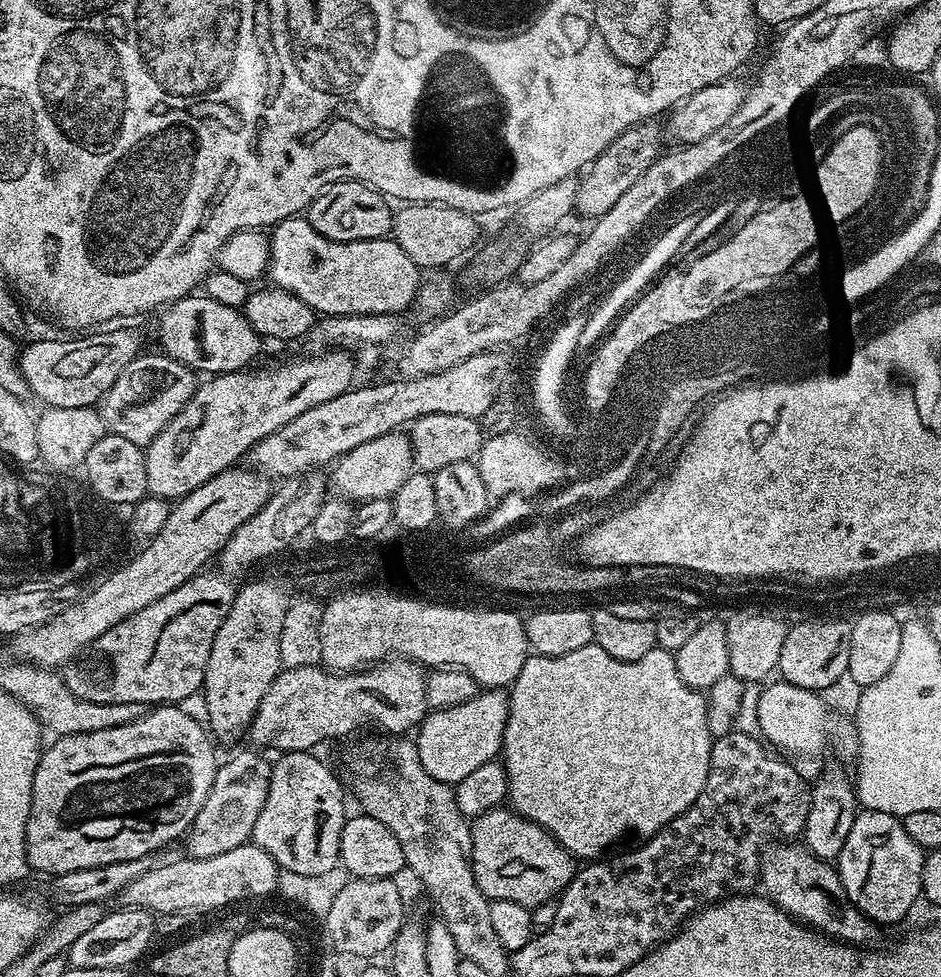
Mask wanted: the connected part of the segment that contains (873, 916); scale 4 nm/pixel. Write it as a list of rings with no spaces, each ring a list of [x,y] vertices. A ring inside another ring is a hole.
[[[857,811],[854,826],[850,826],[850,835],[842,845],[840,855],[834,861],[834,867],[840,873],[842,886],[846,890],[848,903],[854,905],[861,914],[877,926],[896,924],[921,899],[922,866],[924,865],[925,849],[919,848],[906,834],[904,821],[901,817],[882,814],[881,812]]]

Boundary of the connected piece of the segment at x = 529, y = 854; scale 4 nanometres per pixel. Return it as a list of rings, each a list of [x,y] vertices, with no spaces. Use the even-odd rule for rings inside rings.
[[[511,807],[486,810],[486,814],[471,821],[470,827],[474,882],[489,901],[509,900],[534,909],[547,900],[556,900],[577,874],[578,864],[572,853],[545,828],[513,812]]]

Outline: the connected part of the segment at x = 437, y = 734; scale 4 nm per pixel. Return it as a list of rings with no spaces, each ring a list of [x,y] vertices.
[[[498,688],[477,691],[474,698],[458,706],[429,711],[420,721],[414,736],[418,758],[426,774],[438,778],[443,784],[455,786],[462,782],[462,778],[478,770],[478,766],[501,755],[507,721],[508,692]]]

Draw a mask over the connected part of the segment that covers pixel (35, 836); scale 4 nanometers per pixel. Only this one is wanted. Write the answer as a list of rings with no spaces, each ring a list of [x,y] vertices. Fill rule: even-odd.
[[[168,702],[163,706],[153,707],[145,711],[134,722],[126,722],[124,726],[110,726],[110,730],[94,730],[90,734],[70,734],[53,739],[53,744],[43,749],[40,760],[33,776],[33,796],[30,802],[29,818],[26,822],[25,848],[28,851],[28,862],[33,869],[47,874],[61,876],[74,870],[106,866],[114,862],[130,862],[130,858],[142,858],[159,853],[159,848],[167,846],[171,840],[176,840],[185,835],[195,820],[195,816],[202,809],[207,794],[210,793],[211,784],[214,782],[218,759],[212,749],[213,737],[203,723],[200,724],[188,712],[183,712],[183,707]]]

